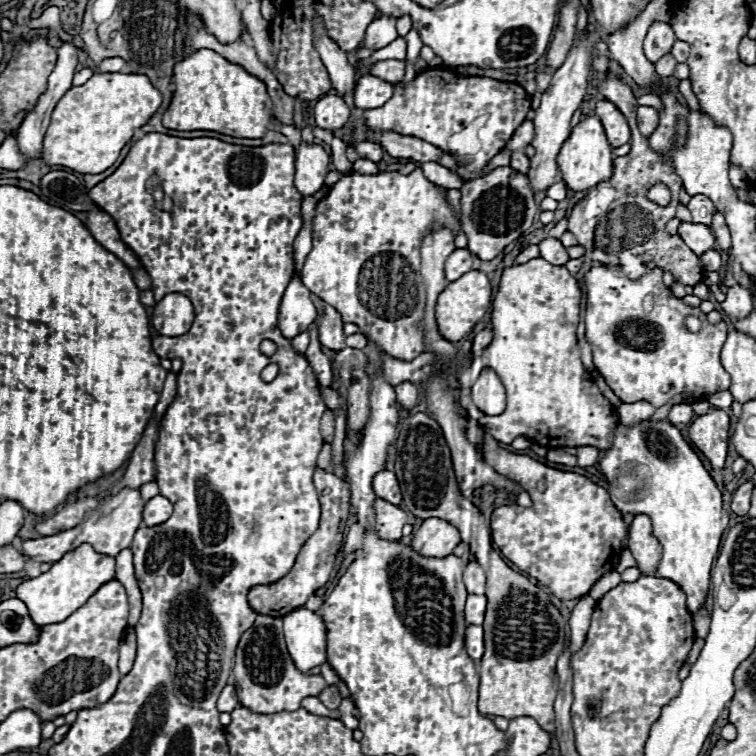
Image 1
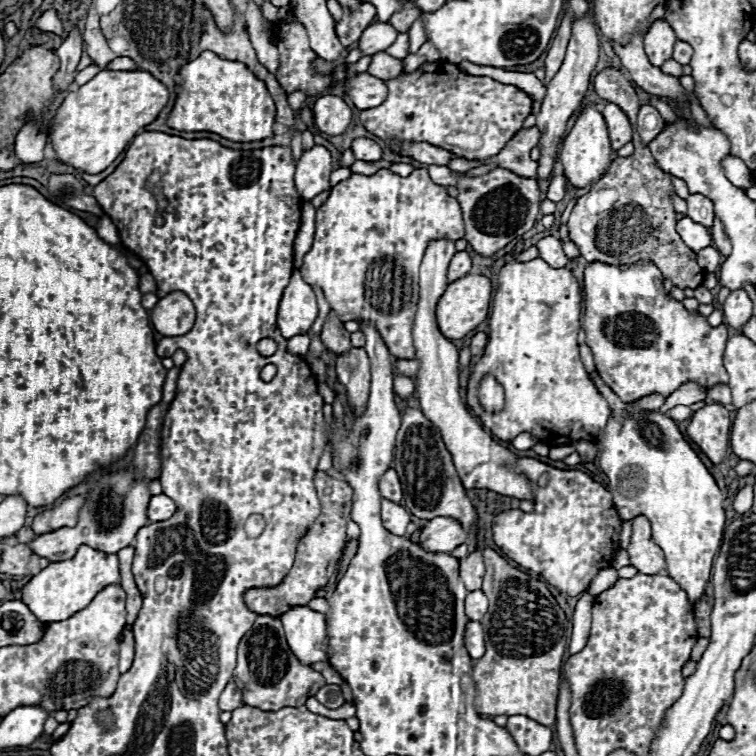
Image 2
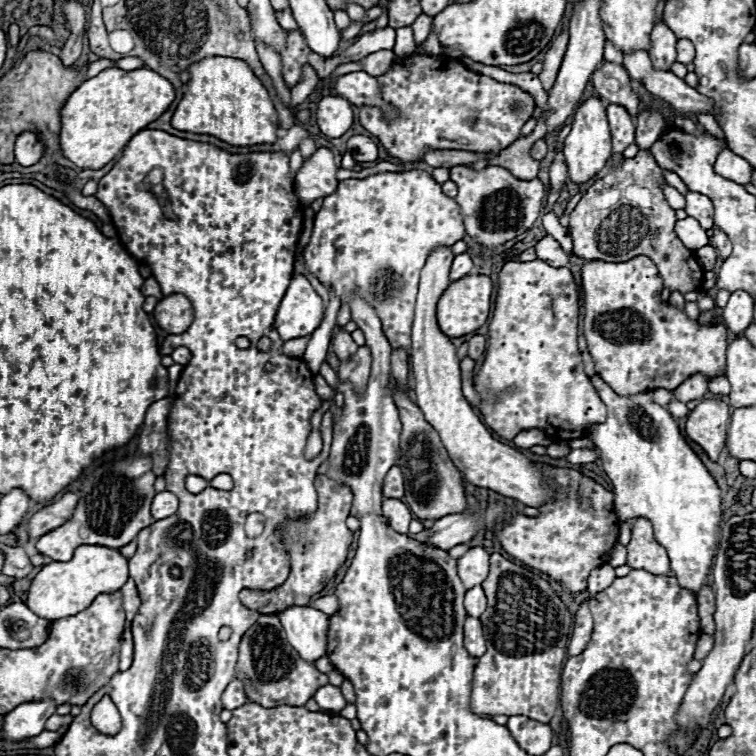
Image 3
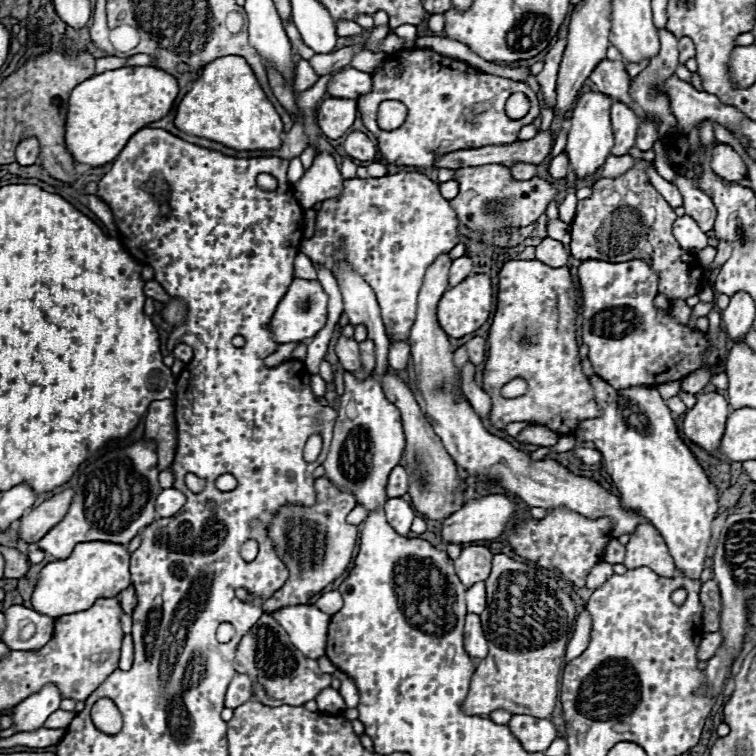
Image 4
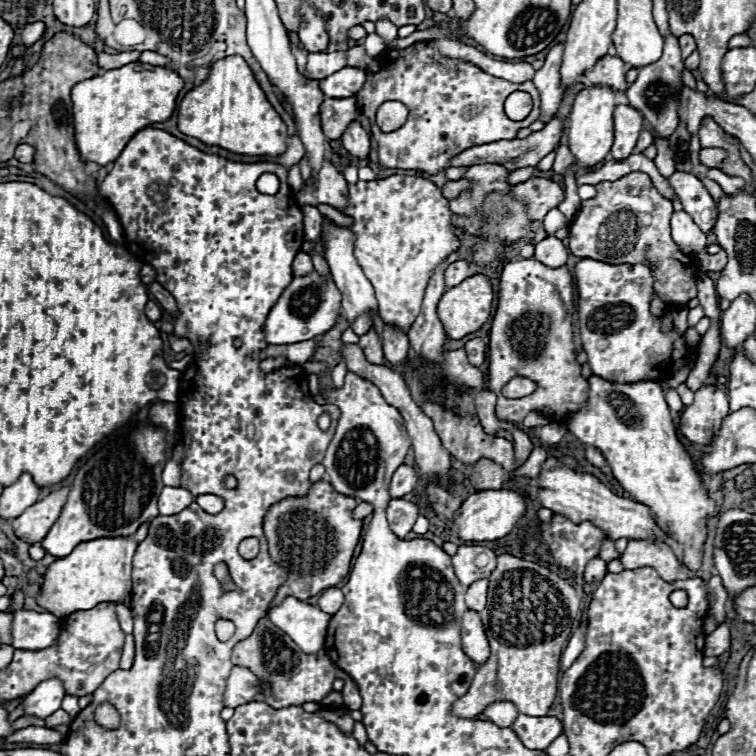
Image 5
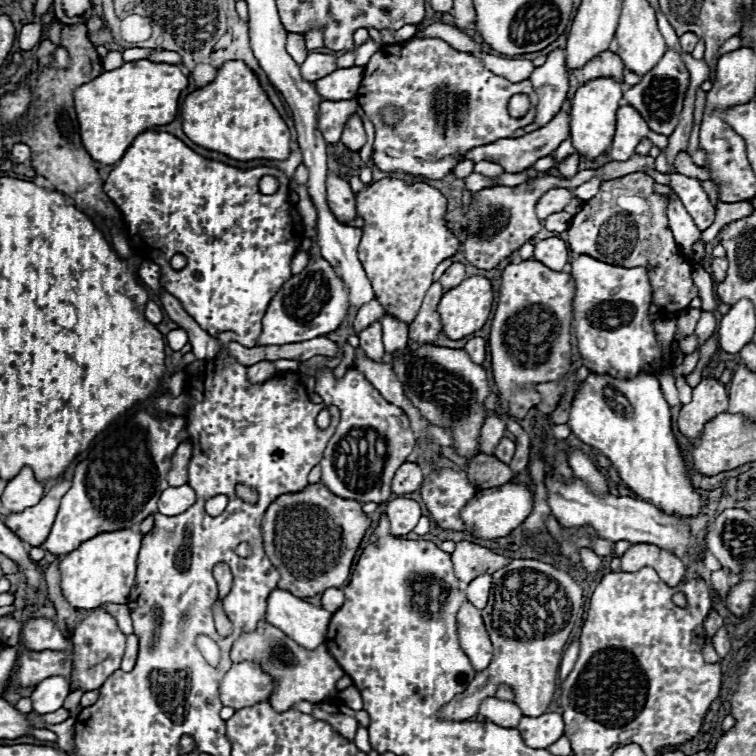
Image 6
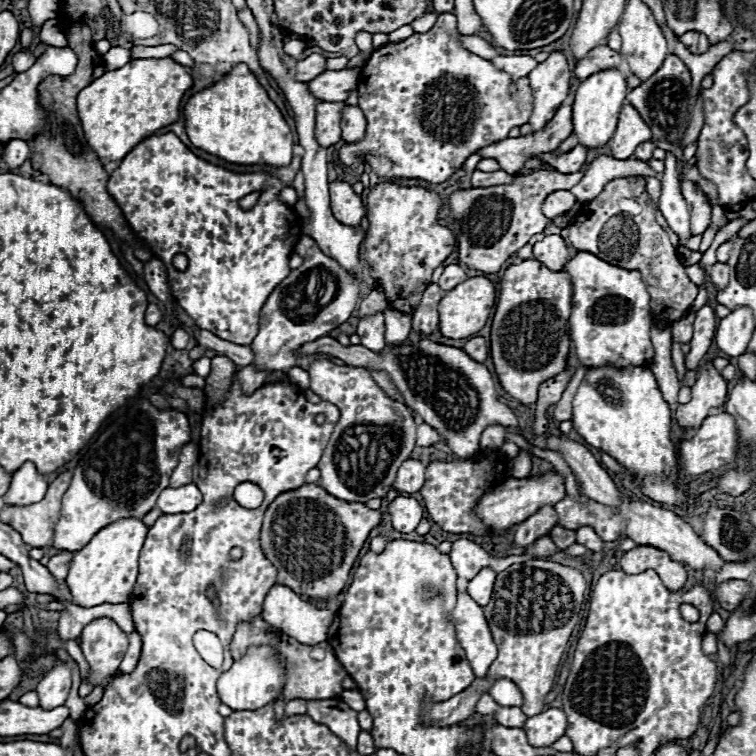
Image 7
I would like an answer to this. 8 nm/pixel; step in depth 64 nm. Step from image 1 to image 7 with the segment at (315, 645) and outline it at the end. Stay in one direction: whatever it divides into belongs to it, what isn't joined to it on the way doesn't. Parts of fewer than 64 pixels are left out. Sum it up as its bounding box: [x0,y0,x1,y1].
[262,584,336,646]

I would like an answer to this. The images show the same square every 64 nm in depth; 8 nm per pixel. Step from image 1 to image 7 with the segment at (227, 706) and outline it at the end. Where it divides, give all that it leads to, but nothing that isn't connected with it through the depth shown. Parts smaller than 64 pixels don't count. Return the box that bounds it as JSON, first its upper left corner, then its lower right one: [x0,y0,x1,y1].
[218,646,284,710]

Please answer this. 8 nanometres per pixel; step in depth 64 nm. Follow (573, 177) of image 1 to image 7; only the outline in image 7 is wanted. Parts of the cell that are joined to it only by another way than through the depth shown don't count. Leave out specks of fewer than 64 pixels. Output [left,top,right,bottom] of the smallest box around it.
[572,70,628,150]

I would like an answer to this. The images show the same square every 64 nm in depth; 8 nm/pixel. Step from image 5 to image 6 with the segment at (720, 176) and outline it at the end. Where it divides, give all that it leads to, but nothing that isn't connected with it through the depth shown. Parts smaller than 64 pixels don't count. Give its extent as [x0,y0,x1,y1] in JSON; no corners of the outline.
[674,152,711,180]

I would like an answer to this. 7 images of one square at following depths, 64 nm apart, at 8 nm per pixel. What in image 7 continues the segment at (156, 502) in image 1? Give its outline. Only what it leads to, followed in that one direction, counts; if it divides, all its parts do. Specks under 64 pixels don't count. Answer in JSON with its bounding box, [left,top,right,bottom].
[158,484,202,514]

